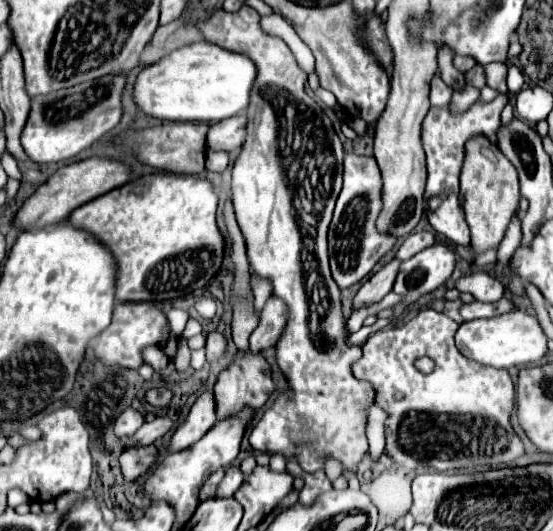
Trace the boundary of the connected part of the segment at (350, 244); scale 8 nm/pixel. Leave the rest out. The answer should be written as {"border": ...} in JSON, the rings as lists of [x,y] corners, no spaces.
{"border":[[[347,154],[345,170],[343,170],[343,190],[337,198],[337,206],[333,212],[333,220],[329,226],[329,262],[333,280],[339,288],[349,288],[361,282],[373,266],[385,256],[395,240],[383,236],[375,228],[375,220],[381,208],[381,174],[373,156]]]}

